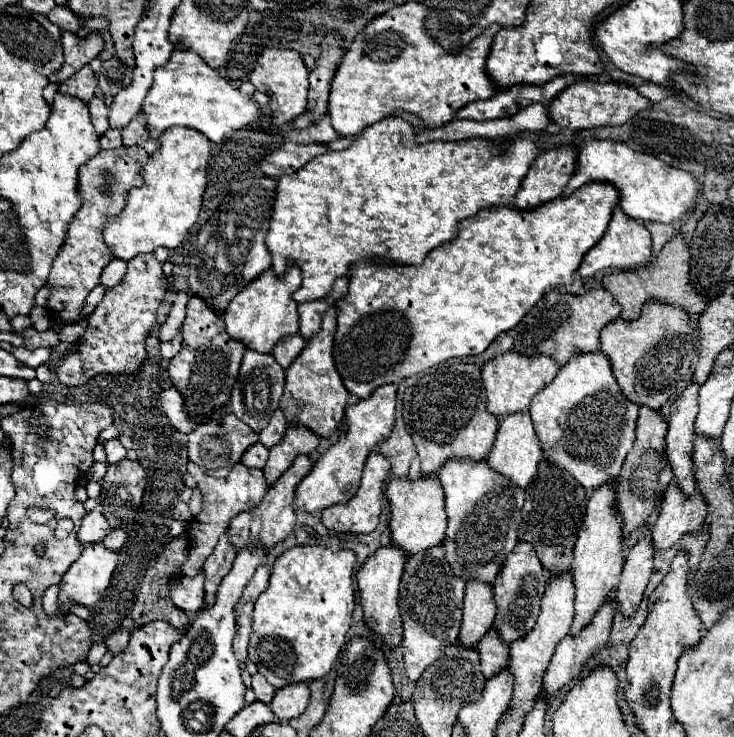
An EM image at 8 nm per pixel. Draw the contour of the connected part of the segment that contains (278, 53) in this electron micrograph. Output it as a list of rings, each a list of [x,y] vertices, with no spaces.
[[[264,48],[257,57],[249,81],[257,87],[257,91],[271,91],[269,95],[269,107],[273,113],[273,123],[283,125],[287,121],[293,121],[297,115],[301,115],[307,109],[307,93],[309,93],[309,71],[305,67],[305,61],[301,53],[291,49]]]

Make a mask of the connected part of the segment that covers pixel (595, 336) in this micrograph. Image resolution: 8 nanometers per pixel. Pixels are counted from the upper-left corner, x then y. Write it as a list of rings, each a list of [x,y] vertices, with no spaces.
[[[601,287],[591,289],[583,295],[571,295],[561,291],[547,293],[535,309],[531,309],[523,321],[509,331],[513,335],[513,349],[521,355],[547,355],[557,361],[559,367],[579,353],[597,353],[599,351],[599,333],[605,325],[615,321],[621,313],[619,303]]]

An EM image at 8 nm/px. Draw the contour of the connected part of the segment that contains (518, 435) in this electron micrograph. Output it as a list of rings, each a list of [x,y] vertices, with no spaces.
[[[515,413],[515,415],[503,419],[501,425],[499,425],[499,431],[497,431],[495,445],[493,445],[493,449],[489,453],[489,459],[487,459],[491,469],[495,469],[497,473],[507,477],[511,483],[525,489],[533,481],[537,465],[539,465],[541,459],[543,459],[541,445],[539,445],[539,439],[535,435],[529,413]]]

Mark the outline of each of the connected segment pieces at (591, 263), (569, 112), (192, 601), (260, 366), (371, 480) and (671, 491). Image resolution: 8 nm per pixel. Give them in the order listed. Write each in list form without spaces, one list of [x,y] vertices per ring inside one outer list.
[[[619,207],[613,211],[613,219],[601,237],[601,241],[587,251],[587,255],[581,261],[579,275],[581,277],[593,277],[601,269],[619,269],[619,271],[629,271],[629,269],[639,269],[651,261],[651,235],[643,223],[637,219],[627,217]]]
[[[579,79],[571,83],[559,97],[549,105],[549,117],[563,129],[579,131],[579,129],[591,129],[591,127],[603,127],[603,125],[623,125],[633,115],[637,115],[643,109],[649,109],[653,103],[643,97],[635,87],[623,85],[623,83],[601,83],[595,79]]]
[[[203,573],[195,575],[195,577],[183,577],[173,589],[171,589],[171,599],[173,603],[187,611],[187,613],[195,613],[197,609],[203,607],[203,597],[205,597],[205,591],[203,591]]]
[[[247,349],[239,377],[231,389],[231,399],[229,407],[237,419],[247,423],[253,431],[265,429],[271,413],[279,407],[279,399],[283,395],[283,385],[285,385],[285,371],[283,367],[275,361],[273,353],[255,353],[255,349]]]
[[[369,453],[359,491],[347,503],[343,503],[343,505],[337,503],[337,505],[323,509],[323,517],[321,517],[323,525],[327,529],[341,531],[341,533],[371,533],[379,523],[381,505],[383,505],[383,487],[389,481],[389,475],[391,475],[391,463],[381,453]]]
[[[671,483],[665,491],[659,519],[651,529],[653,547],[669,549],[677,545],[685,535],[695,535],[703,527],[707,517],[707,503],[701,493],[685,497],[681,489]]]

